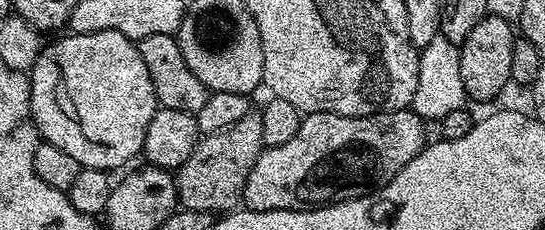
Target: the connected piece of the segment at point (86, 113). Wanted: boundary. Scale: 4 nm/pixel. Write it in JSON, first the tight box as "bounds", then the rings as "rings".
{"bounds":[28,31,159,171],"rings":[[[119,31],[70,32],[68,36],[58,36],[53,39],[58,41],[50,45],[48,42],[28,74],[33,124],[44,140],[67,151],[83,169],[114,171],[141,153],[147,123],[151,123],[151,115],[159,108],[151,75],[147,75],[147,63],[139,55],[137,42],[119,35]]]}

